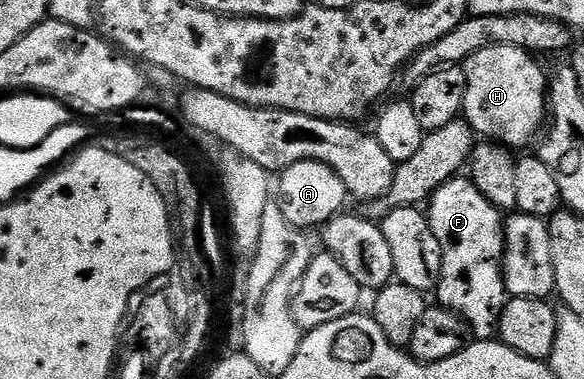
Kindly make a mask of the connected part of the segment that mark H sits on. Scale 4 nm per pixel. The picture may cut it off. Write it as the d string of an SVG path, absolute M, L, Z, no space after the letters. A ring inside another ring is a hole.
M502 45L475 51L465 61L467 91L463 117L478 138L518 151L542 132L547 121L547 73L545 77L537 61L540 60L534 54L519 47Z

